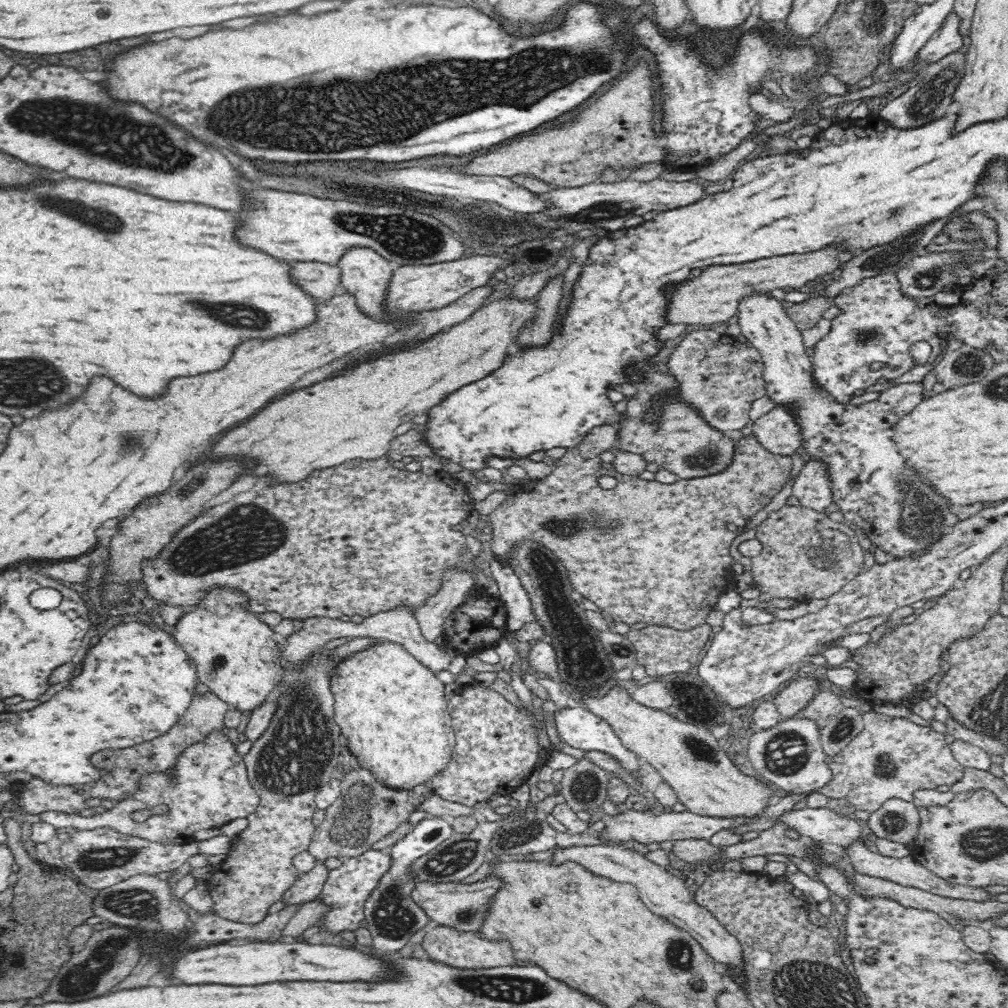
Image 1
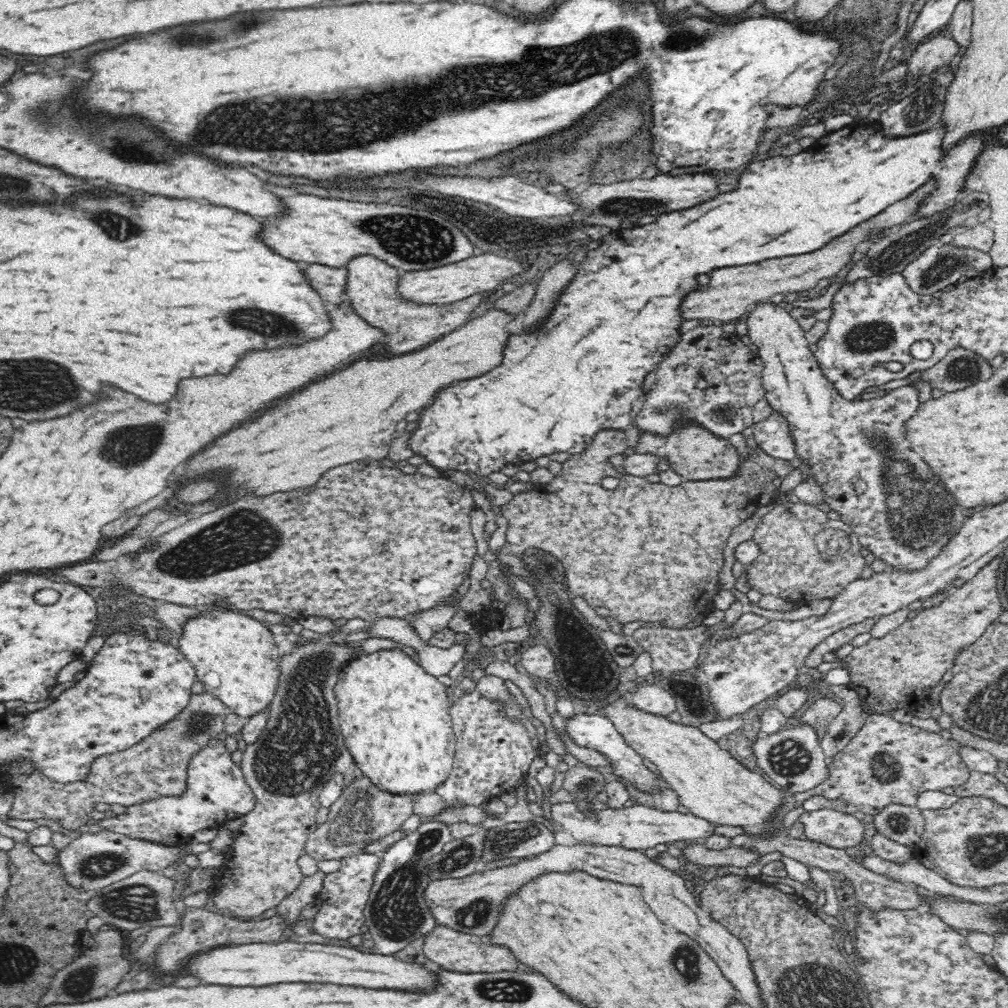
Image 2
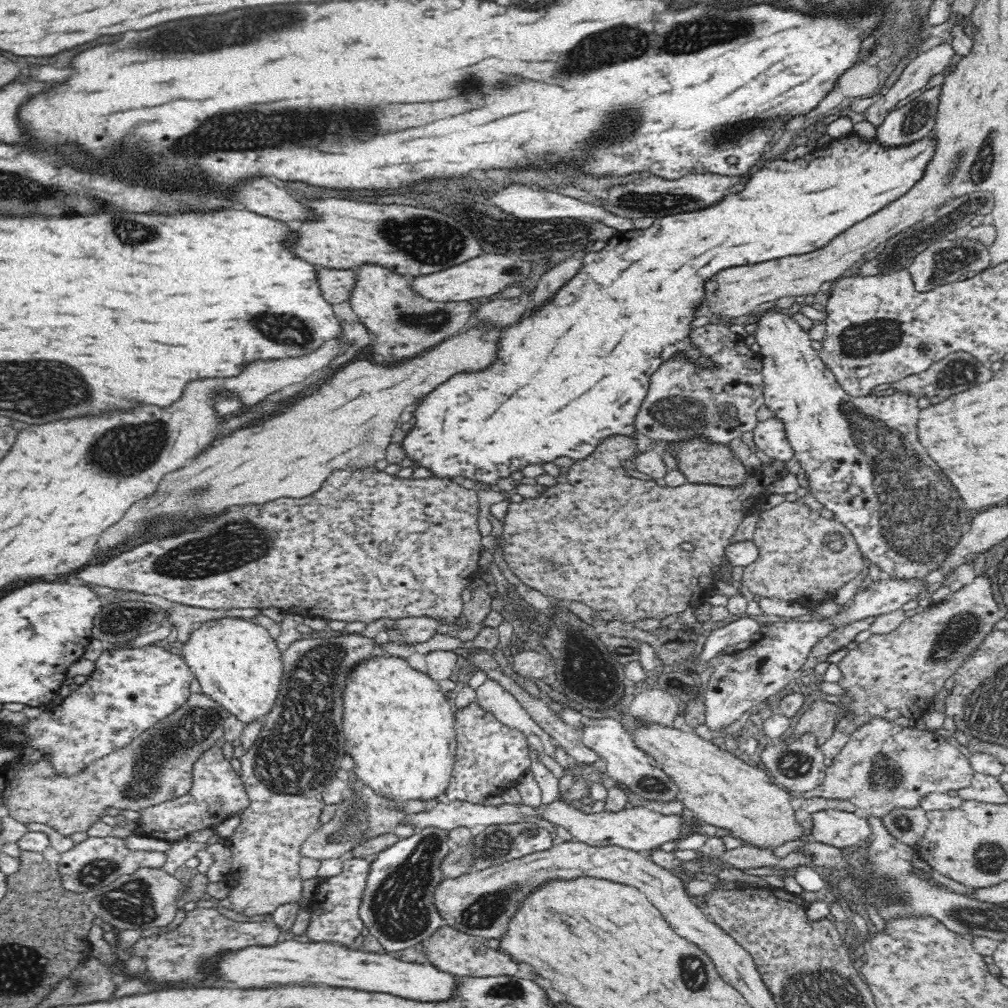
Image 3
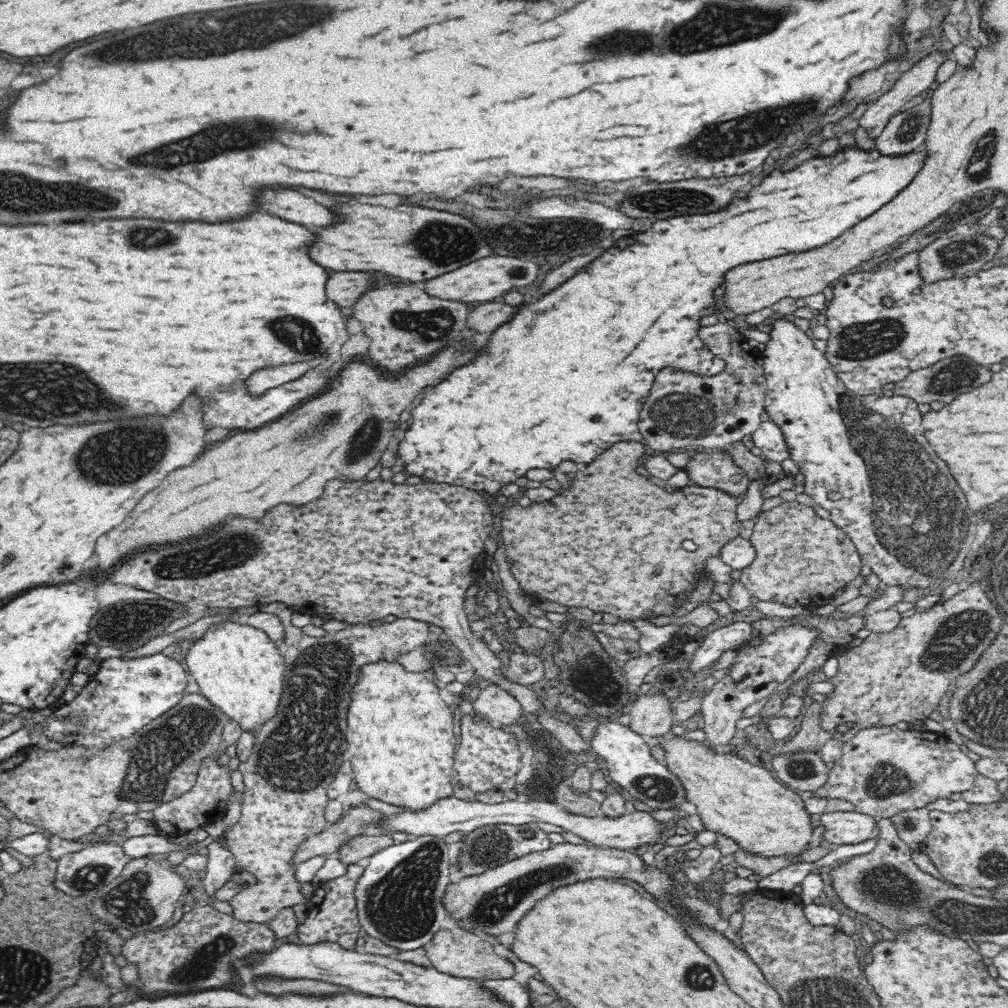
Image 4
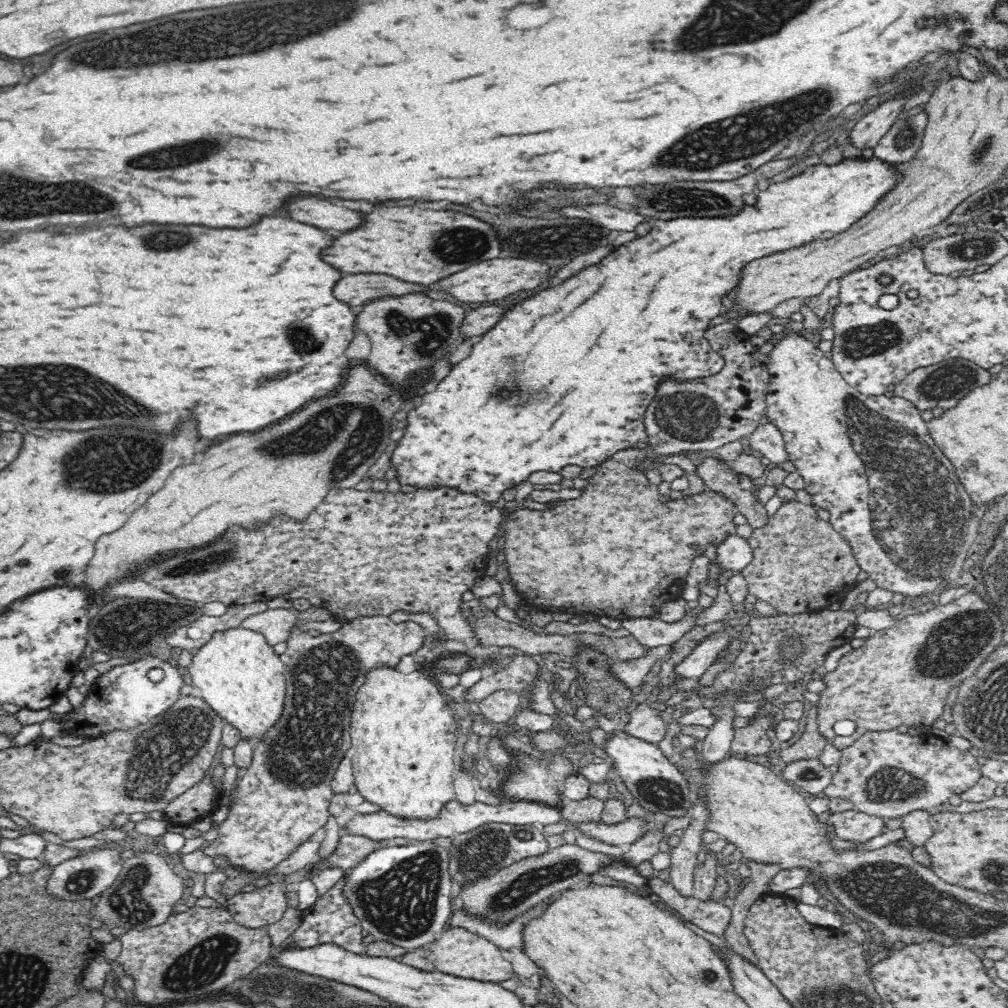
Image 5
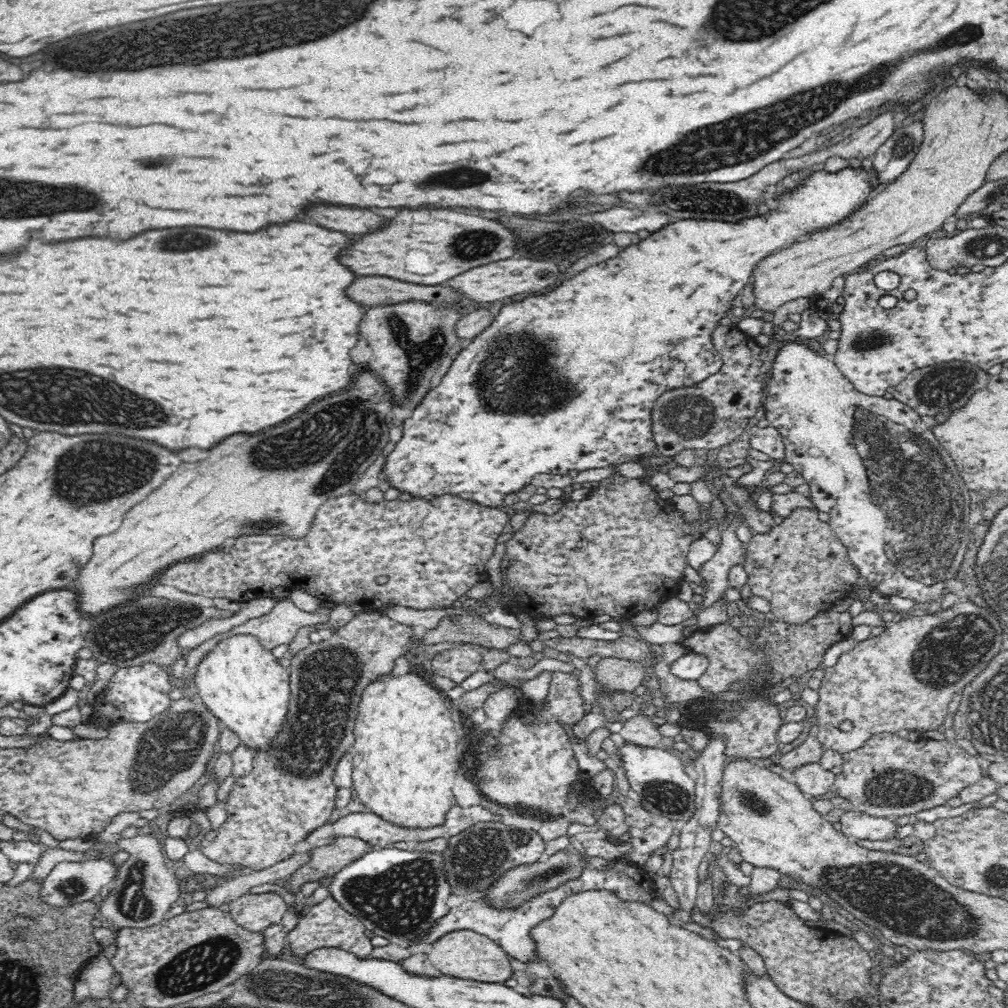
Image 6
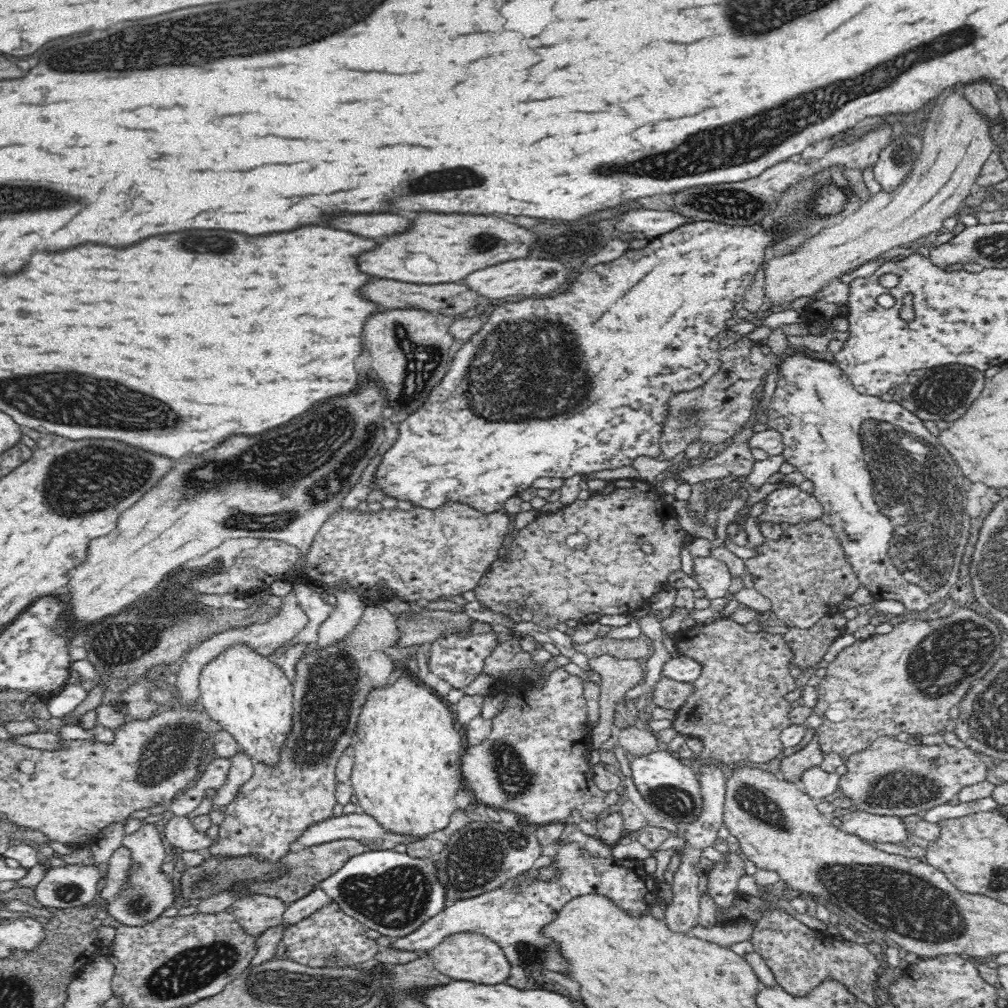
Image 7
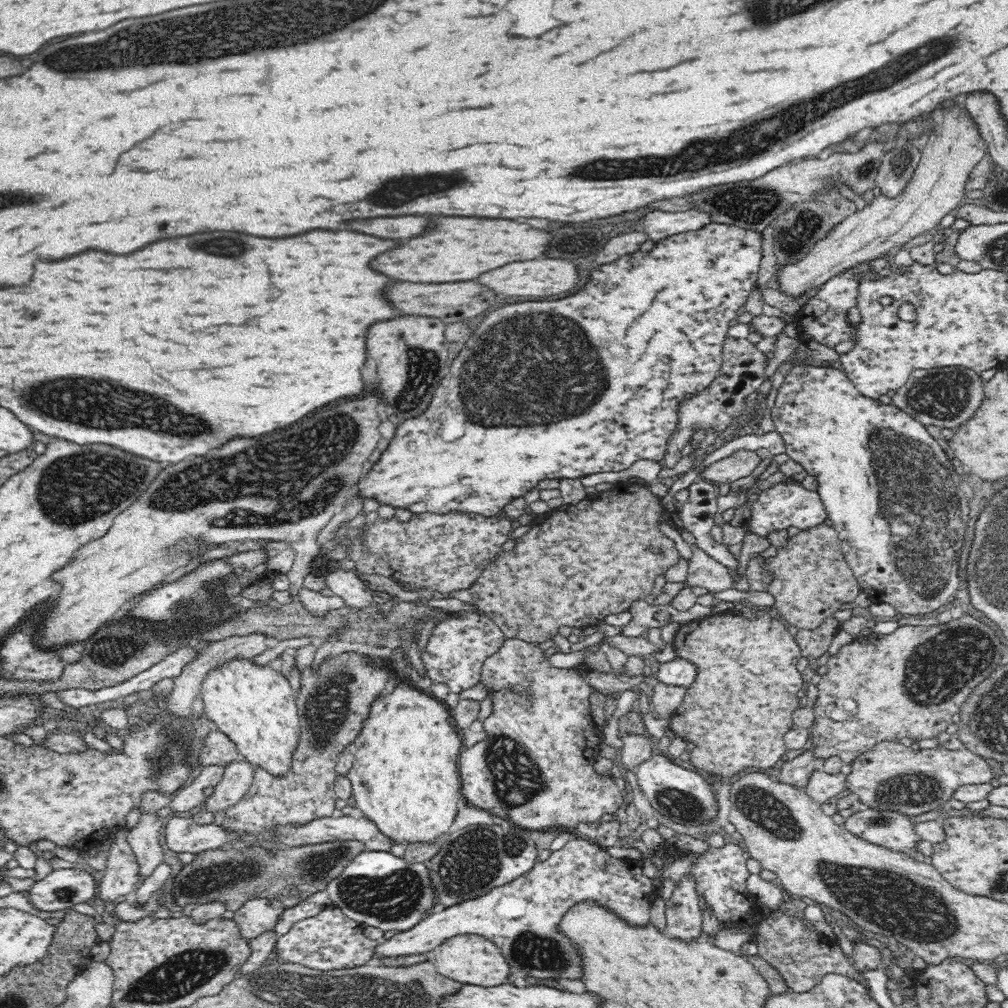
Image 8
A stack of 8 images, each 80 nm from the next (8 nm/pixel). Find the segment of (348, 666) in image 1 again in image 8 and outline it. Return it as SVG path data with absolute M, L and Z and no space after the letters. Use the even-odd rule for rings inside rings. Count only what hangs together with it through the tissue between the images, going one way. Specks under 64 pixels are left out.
M402 678L400 684L394 688L390 694L380 694L374 698L374 702L370 704L369 714L360 726L360 732L356 738L356 752L352 768L349 770L347 777L350 779L352 795L356 800L356 805L362 810L363 816L374 822L380 832L388 838L395 840L396 843L405 844L412 842L436 842L436 838L440 834L446 834L452 830L455 816L458 812L459 805L464 801L461 784L461 774L459 773L459 756L464 748L462 736L454 731L454 726L450 724L450 714L448 714L448 706L443 702L434 698L428 692L418 690L415 684L406 678Z

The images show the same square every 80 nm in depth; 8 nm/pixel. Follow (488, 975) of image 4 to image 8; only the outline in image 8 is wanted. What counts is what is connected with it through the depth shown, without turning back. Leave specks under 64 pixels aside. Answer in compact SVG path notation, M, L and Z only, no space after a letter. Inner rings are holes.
M462 934L445 940L440 946L425 953L427 960L434 963L437 971L456 982L476 986L498 986L510 976L510 965L496 944L483 936Z

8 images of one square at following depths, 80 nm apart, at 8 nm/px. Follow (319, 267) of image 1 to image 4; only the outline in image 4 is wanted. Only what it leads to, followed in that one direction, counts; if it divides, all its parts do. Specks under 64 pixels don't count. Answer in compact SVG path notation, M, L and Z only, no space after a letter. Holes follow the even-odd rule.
M330 272L326 282L326 296L338 306L354 306L356 298L370 286L370 273Z

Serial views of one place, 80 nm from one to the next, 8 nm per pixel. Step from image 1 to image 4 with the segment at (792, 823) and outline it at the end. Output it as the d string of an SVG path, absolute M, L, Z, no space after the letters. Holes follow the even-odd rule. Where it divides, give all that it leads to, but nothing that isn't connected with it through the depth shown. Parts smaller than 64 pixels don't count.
M831 811L820 814L824 826L823 839L829 843L858 844L877 836L876 820L856 811Z

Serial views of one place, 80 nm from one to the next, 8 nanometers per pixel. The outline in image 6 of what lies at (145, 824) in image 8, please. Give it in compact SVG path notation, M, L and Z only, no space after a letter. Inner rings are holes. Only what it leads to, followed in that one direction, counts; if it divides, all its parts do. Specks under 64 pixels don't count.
M142 830L132 838L120 839L116 848L129 852L132 858L120 866L114 880L107 884L98 915L106 918L106 924L117 924L120 929L143 929L158 924L180 896L180 879L170 871L164 848L148 830Z

